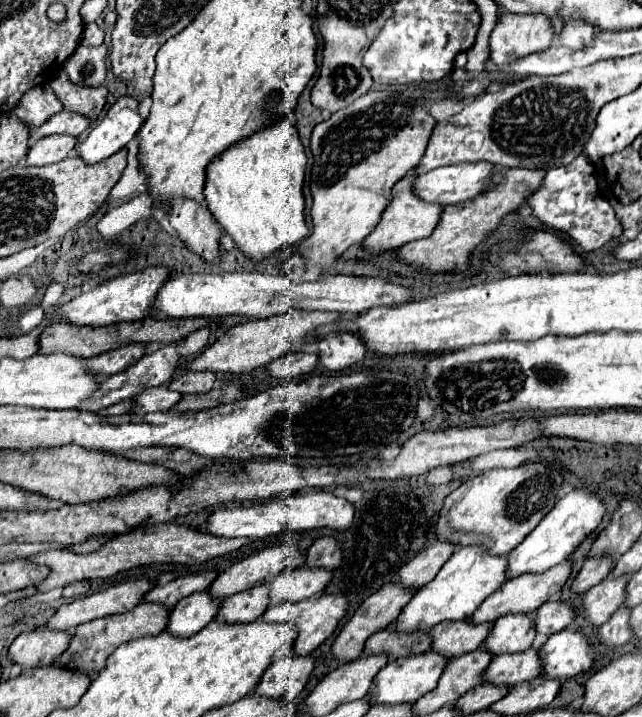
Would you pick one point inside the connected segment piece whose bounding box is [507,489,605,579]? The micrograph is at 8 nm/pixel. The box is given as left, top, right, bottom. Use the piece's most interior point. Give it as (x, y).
(577, 513)

